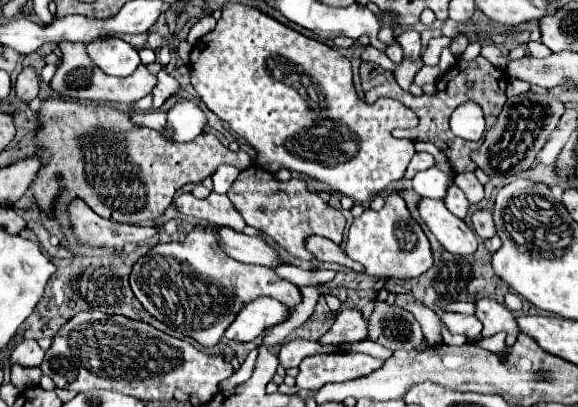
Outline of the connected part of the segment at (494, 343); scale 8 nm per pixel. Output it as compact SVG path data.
M498 333L492 337L483 337L480 342L476 342L476 346L494 352L496 356L506 356L508 354L508 346L505 344L506 334Z

